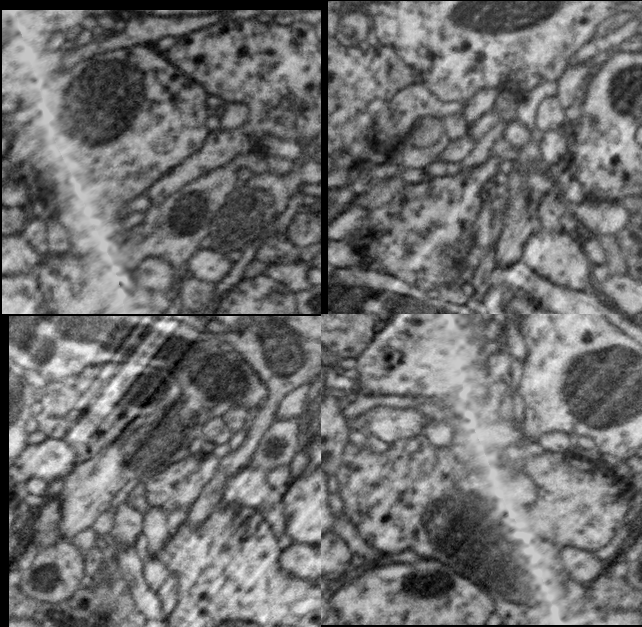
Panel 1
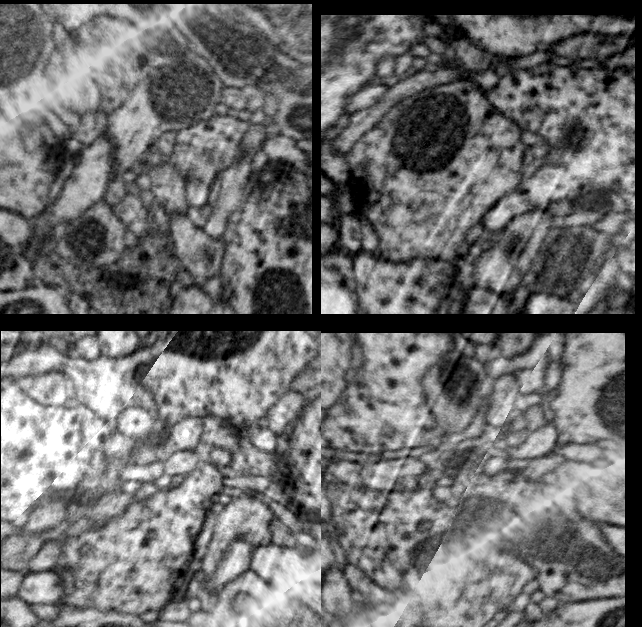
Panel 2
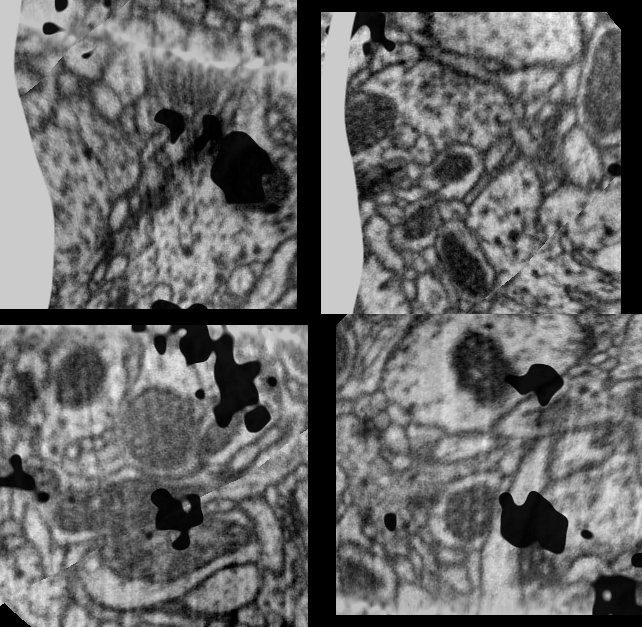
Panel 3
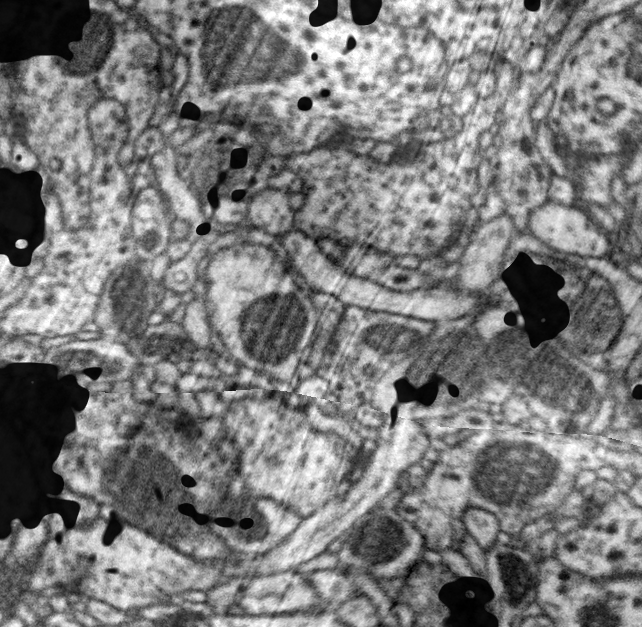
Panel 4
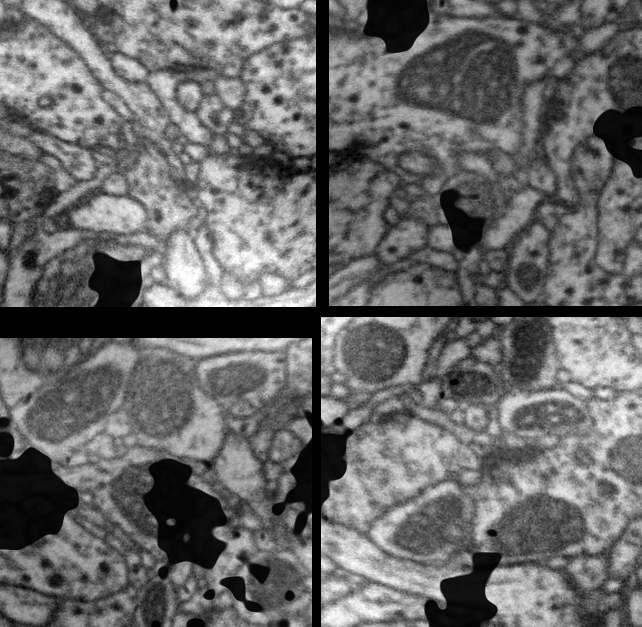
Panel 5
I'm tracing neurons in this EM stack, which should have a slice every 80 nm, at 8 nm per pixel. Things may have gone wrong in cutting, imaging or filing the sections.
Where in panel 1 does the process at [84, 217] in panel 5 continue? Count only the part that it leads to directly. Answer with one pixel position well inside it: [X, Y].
[557, 258]

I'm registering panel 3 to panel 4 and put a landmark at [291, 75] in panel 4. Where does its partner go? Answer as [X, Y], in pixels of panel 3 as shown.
[205, 202]

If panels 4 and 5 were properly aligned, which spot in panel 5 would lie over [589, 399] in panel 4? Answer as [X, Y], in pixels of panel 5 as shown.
[38, 421]

